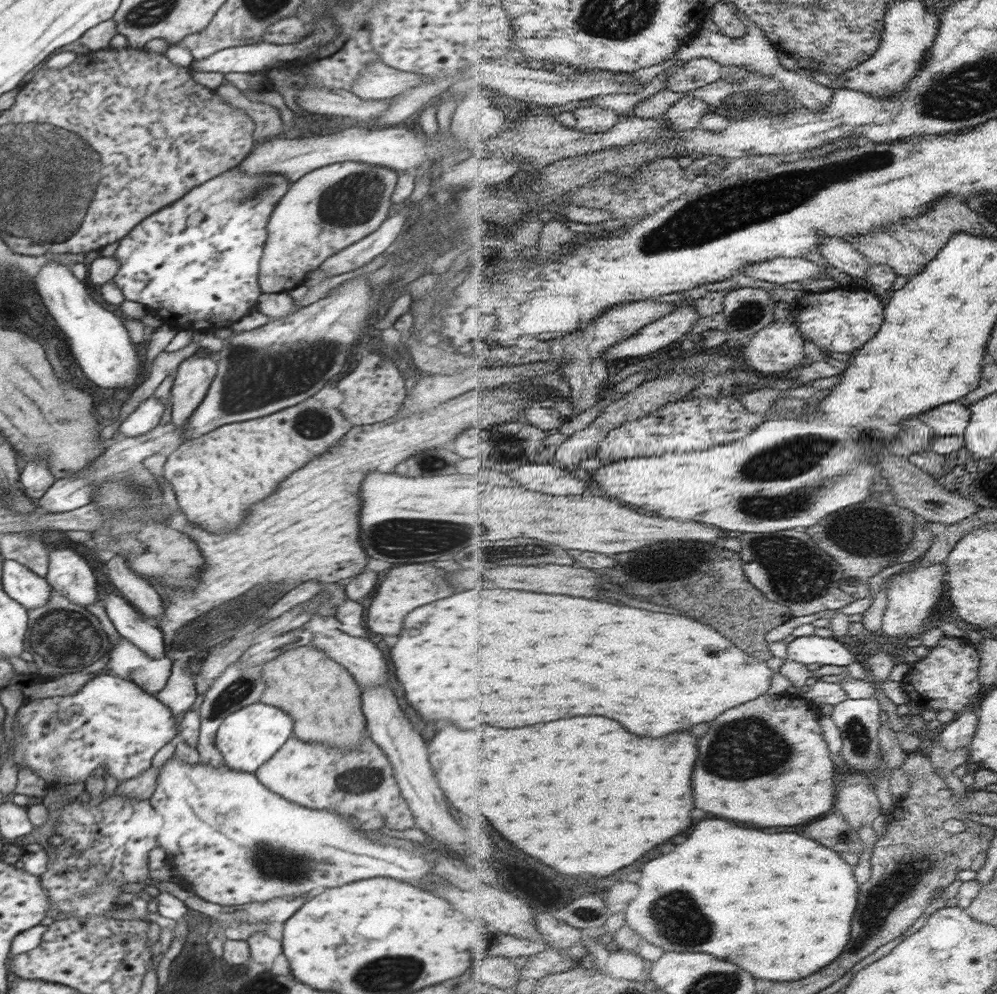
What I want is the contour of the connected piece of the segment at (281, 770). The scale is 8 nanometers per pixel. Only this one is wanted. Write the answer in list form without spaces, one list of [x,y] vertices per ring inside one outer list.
[[[291,735],[280,750],[256,770],[255,775],[266,788],[286,800],[306,808],[324,810],[330,806],[330,796],[338,786],[336,784],[338,776],[356,768],[390,768],[384,752],[368,736],[361,742],[360,750],[356,750],[358,754],[348,754],[348,756],[342,756],[338,750],[326,748],[322,744],[324,743],[304,742]]]

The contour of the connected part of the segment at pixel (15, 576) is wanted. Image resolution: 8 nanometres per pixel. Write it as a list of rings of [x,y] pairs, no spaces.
[[[15,560],[3,562],[1,581],[6,594],[26,610],[43,606],[50,598],[52,588],[47,579]]]

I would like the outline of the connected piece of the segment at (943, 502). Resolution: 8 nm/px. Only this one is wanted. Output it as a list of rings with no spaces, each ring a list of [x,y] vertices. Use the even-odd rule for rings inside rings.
[[[892,451],[884,453],[884,460],[879,464],[882,475],[886,478],[891,490],[895,494],[896,502],[900,506],[912,509],[918,518],[929,522],[941,522],[946,526],[952,526],[963,518],[968,518],[981,509],[972,499],[961,494],[950,492],[944,488],[933,476],[926,474],[919,466],[916,466],[909,456],[900,457]]]

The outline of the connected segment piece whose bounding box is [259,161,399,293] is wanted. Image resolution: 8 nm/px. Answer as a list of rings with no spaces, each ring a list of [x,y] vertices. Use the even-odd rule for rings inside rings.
[[[348,161],[308,171],[288,188],[266,225],[268,238],[260,259],[261,291],[284,292],[304,283],[307,272],[343,248],[366,238],[385,221],[398,174],[382,165]]]

